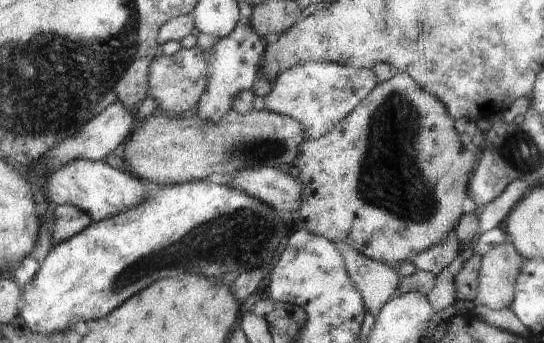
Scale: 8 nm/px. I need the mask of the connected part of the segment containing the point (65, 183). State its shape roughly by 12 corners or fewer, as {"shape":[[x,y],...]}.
{"shape":[[83,158],[56,170],[49,200],[98,222],[152,195],[136,174]]}

